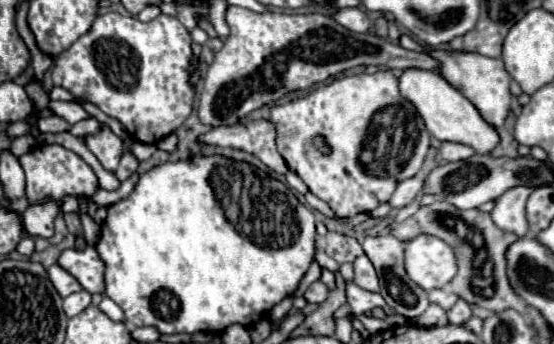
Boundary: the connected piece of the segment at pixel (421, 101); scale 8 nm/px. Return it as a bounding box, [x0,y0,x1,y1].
[399,68,501,154]

